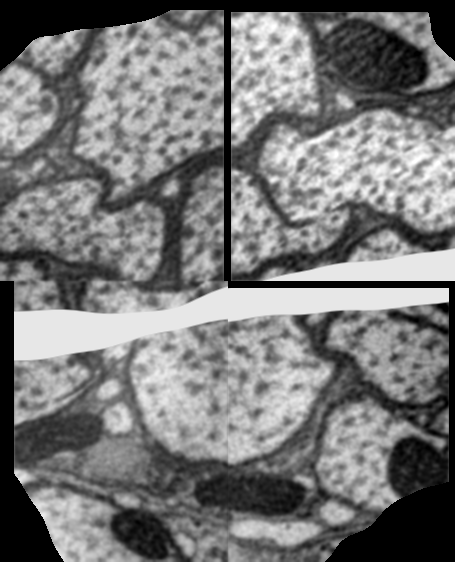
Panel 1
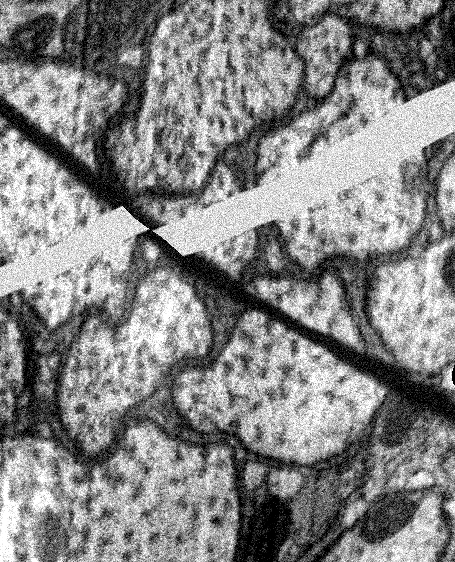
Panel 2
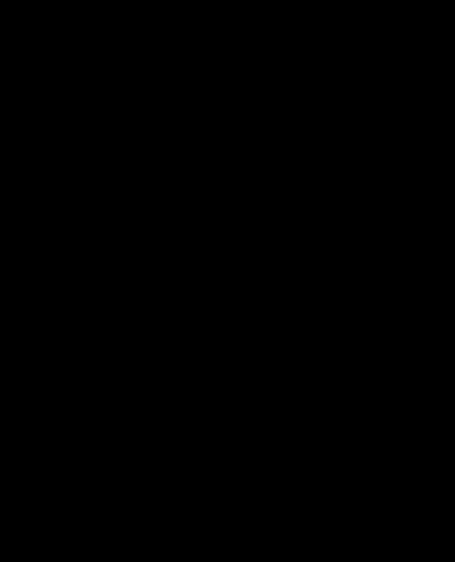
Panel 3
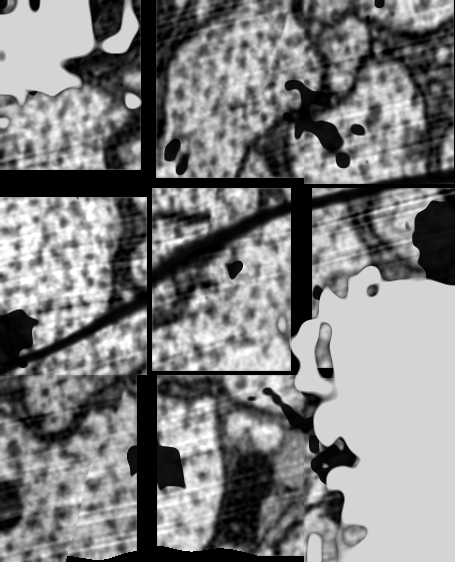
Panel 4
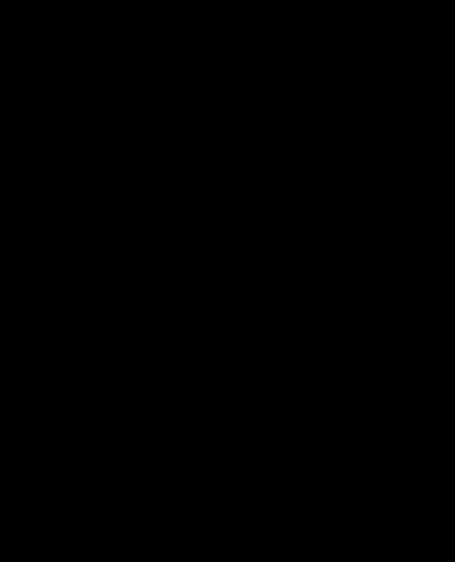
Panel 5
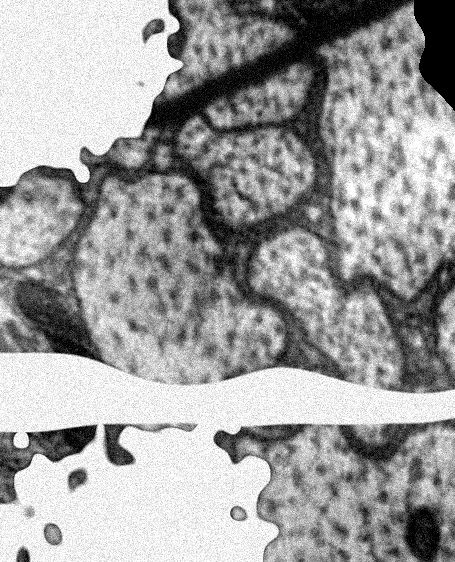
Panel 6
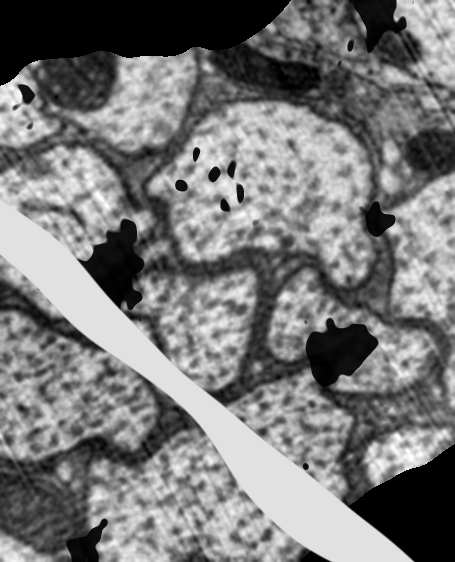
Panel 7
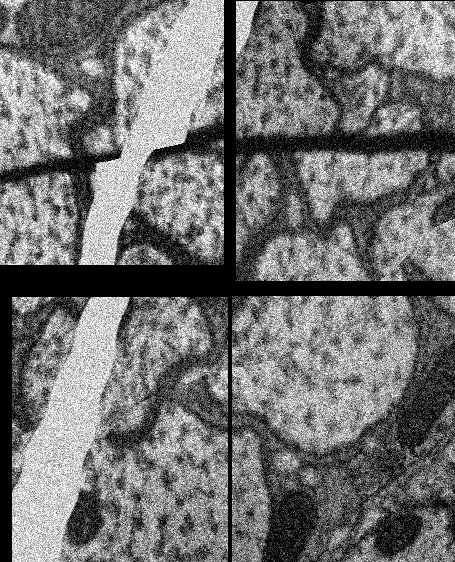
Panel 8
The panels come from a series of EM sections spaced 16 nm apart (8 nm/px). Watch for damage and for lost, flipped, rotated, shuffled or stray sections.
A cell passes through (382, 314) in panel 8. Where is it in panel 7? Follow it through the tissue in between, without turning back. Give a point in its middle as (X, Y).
(284, 171)

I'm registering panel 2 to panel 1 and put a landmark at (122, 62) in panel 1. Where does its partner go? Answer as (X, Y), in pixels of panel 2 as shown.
(4, 205)

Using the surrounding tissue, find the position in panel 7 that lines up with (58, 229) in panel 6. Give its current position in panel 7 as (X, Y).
(172, 111)

